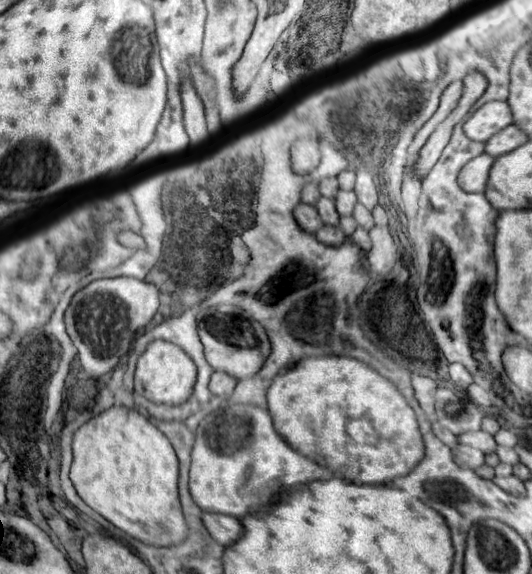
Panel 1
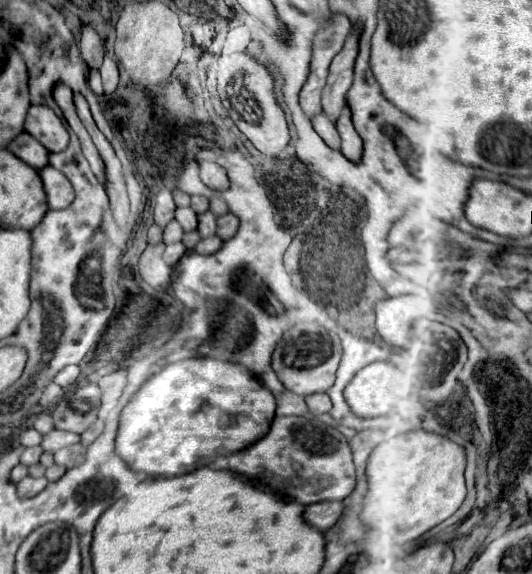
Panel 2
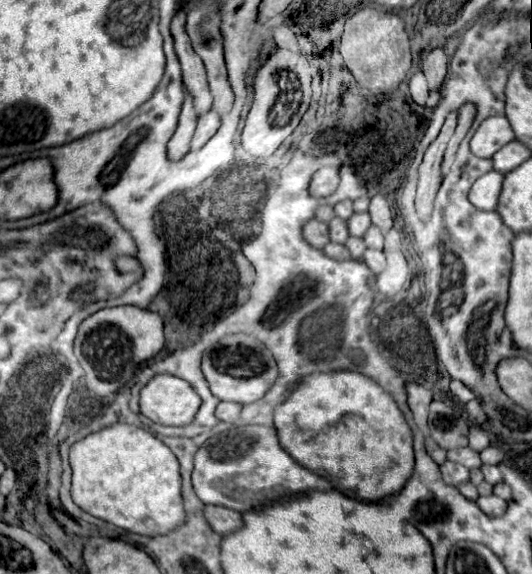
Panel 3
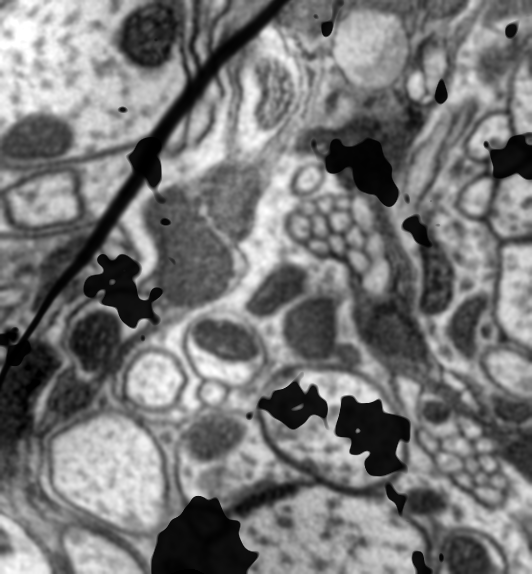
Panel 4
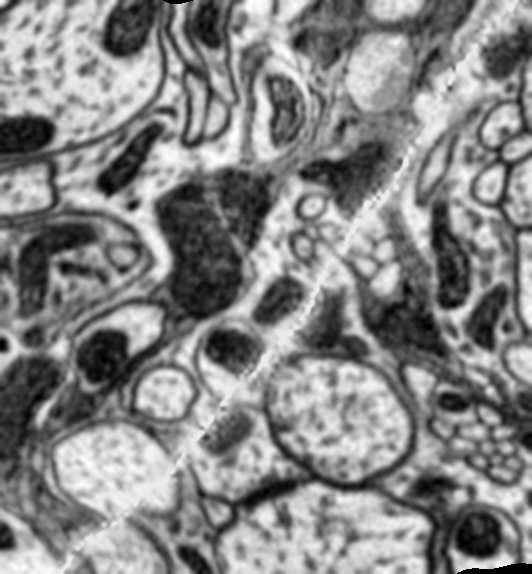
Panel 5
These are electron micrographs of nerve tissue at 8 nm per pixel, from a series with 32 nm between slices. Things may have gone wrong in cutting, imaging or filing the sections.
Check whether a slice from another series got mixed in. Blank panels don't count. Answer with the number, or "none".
none

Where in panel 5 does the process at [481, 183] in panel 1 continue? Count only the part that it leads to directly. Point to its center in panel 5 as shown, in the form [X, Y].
[488, 189]

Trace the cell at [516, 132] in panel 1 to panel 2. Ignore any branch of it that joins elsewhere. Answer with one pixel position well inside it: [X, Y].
[24, 147]

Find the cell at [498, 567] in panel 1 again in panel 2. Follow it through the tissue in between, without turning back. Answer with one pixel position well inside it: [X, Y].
[47, 562]

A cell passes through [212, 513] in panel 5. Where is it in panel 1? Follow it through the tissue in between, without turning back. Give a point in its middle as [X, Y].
[226, 530]

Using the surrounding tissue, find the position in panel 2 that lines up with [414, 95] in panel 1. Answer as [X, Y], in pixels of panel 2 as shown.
[111, 109]

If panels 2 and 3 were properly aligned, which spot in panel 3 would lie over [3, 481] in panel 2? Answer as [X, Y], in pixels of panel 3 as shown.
[521, 501]

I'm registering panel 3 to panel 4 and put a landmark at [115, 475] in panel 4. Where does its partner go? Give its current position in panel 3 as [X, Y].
[131, 481]

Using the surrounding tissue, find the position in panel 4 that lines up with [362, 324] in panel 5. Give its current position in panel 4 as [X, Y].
[356, 331]

